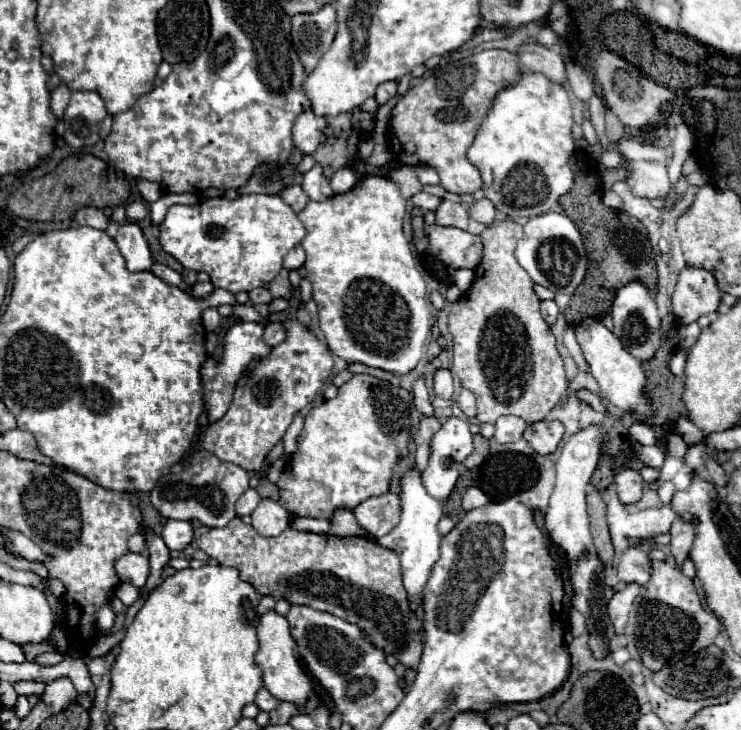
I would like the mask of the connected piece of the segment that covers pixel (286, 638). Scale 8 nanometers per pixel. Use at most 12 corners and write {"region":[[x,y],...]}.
{"region":[[260,615],[256,663],[264,687],[302,705],[312,683],[296,659],[288,619]]}

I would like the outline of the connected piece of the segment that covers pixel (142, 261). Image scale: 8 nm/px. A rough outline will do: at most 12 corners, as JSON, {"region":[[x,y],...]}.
{"region":[[124,223],[114,237],[126,269],[150,271],[152,257],[142,229]]}

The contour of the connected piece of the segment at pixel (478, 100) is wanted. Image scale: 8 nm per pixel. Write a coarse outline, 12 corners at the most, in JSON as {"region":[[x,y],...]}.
{"region":[[508,51],[452,61],[390,113],[406,165],[448,193],[482,187],[466,159],[498,89]]}

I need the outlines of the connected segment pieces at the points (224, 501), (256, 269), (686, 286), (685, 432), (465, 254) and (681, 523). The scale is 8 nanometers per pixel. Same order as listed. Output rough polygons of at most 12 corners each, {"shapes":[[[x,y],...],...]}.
{"shapes":[[[196,451],[150,491],[168,519],[226,527],[248,473]],[[276,195],[174,205],[162,249],[252,291],[306,229]],[[686,267],[672,295],[674,315],[692,323],[714,313],[722,291],[710,271]],[[678,419],[678,431],[688,445],[700,443],[704,433],[690,421]],[[434,225],[430,253],[452,269],[478,267],[482,241],[456,227]],[[696,519],[672,523],[670,547],[678,565],[694,543]]]}

